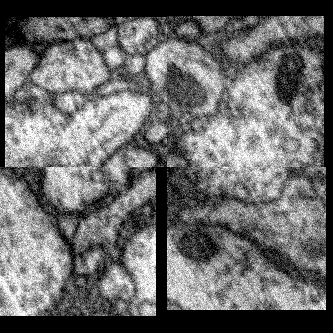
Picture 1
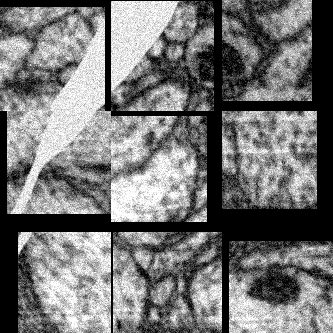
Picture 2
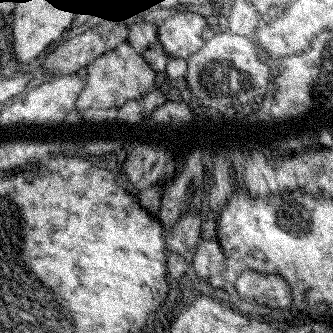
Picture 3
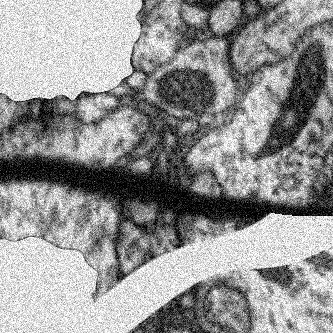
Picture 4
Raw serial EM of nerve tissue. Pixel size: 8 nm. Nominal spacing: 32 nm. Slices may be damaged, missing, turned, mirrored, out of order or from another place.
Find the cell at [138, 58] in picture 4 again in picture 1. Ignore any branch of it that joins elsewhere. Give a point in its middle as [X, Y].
[139, 36]

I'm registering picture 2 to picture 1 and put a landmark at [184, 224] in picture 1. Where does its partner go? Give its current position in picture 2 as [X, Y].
[254, 267]

